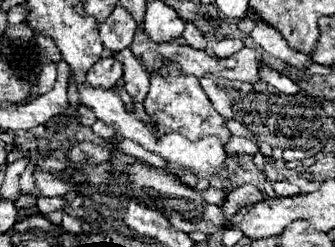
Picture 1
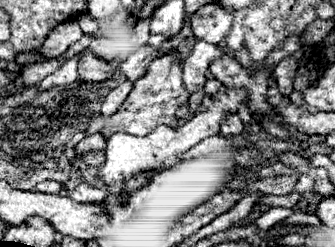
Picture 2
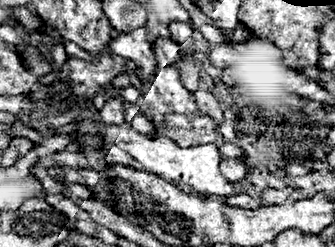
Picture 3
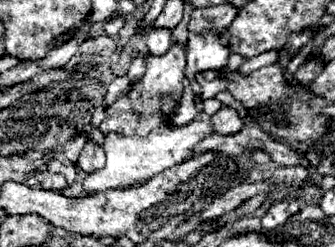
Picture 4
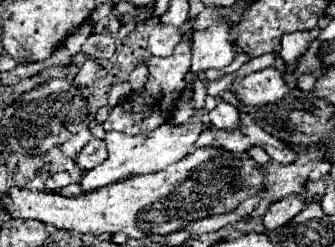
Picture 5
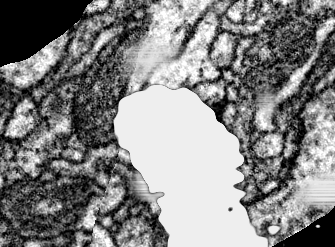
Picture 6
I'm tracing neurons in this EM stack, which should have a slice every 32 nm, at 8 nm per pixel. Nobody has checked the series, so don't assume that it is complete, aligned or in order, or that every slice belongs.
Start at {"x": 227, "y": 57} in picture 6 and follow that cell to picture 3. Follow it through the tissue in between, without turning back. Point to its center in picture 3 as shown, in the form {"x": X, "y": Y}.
{"x": 234, "y": 170}

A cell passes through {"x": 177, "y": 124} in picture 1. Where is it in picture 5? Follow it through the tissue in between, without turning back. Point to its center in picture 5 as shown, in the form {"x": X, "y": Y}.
{"x": 152, "y": 107}

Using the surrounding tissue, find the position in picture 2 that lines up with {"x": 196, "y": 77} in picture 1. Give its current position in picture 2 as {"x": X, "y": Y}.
{"x": 135, "y": 80}

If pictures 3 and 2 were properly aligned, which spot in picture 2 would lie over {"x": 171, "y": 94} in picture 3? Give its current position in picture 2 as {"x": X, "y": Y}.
{"x": 154, "y": 83}

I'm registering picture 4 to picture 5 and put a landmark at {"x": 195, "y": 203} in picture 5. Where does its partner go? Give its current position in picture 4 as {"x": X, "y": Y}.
{"x": 195, "y": 204}

